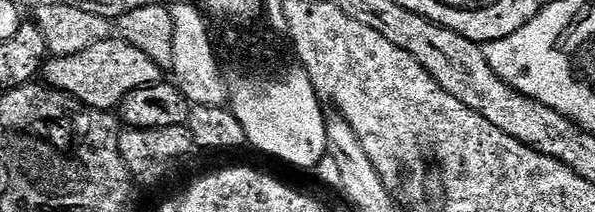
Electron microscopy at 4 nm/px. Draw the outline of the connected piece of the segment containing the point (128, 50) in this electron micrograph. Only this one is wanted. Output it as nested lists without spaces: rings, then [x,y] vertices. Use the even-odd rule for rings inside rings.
[[[108,38],[81,50],[76,56],[52,59],[46,65],[46,83],[88,108],[115,110],[131,91],[158,84],[164,79],[162,70],[145,53],[140,45],[128,43],[123,38]]]

